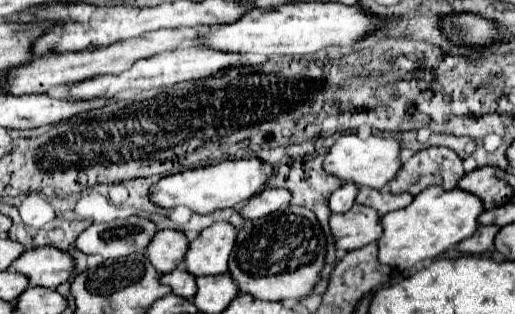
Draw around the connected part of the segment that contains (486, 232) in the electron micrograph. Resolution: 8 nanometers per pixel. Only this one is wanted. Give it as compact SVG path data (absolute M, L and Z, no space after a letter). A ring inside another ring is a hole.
M478 227L474 231L472 237L464 239L462 243L458 243L458 251L462 253L472 253L472 255L480 255L484 251L488 251L494 245L494 235L498 233L498 227Z

